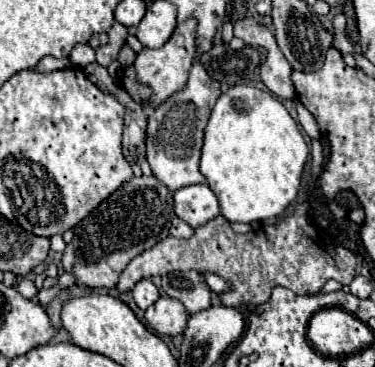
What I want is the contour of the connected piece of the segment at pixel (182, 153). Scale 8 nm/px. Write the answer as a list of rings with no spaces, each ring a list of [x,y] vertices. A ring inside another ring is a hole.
[[[199,61],[193,63],[189,71],[187,85],[165,99],[155,111],[149,115],[147,125],[147,161],[153,169],[153,175],[171,191],[177,191],[187,185],[205,183],[205,177],[199,171],[199,157],[203,145],[203,131],[209,121],[209,113],[219,99],[221,89],[219,83],[211,81]]]

